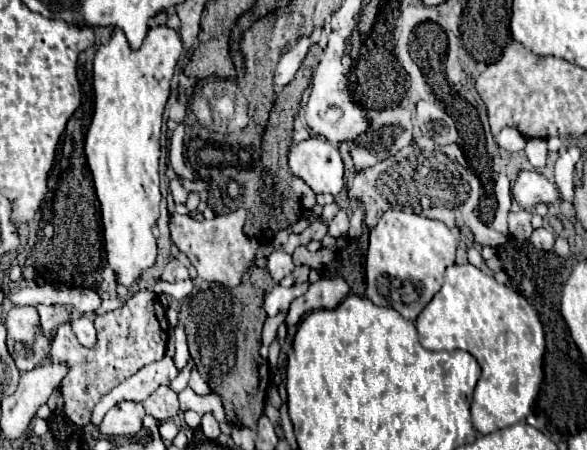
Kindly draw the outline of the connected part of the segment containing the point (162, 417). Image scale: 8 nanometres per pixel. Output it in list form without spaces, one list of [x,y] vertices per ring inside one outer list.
[[[167,385],[159,387],[153,397],[149,397],[145,403],[143,403],[145,411],[149,415],[153,415],[155,419],[159,421],[169,421],[173,419],[179,411],[178,395],[175,391],[171,391]]]

